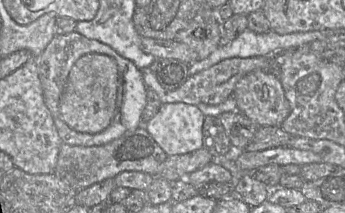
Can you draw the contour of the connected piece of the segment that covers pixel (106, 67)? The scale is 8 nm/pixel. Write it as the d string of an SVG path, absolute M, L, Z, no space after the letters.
M89 53L72 66L60 99L62 120L73 130L96 134L105 130L114 117L118 87L118 66L105 54Z

